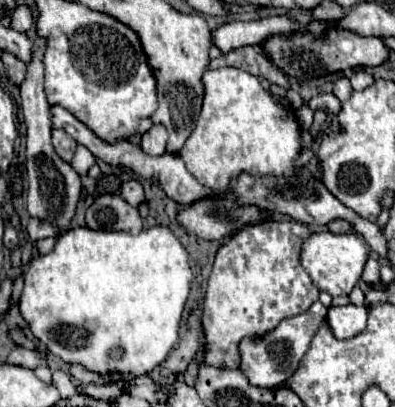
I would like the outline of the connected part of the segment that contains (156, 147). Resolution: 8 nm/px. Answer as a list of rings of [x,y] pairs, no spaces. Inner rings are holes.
[[[154,124],[146,134],[142,134],[142,150],[158,156],[166,152],[166,144],[168,144],[168,130],[164,124]]]

